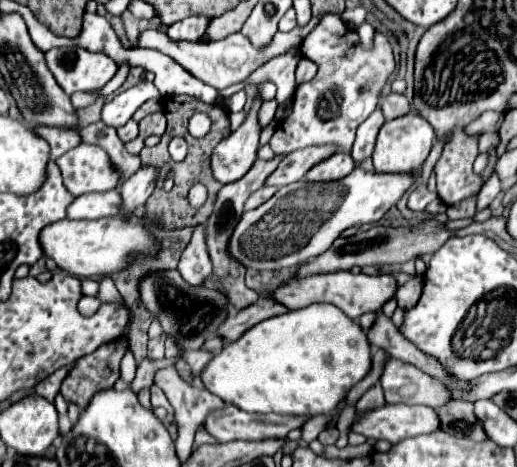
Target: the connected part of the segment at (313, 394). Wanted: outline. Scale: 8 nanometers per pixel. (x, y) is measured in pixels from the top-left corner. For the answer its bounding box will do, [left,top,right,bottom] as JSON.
[202,303,370,417]

